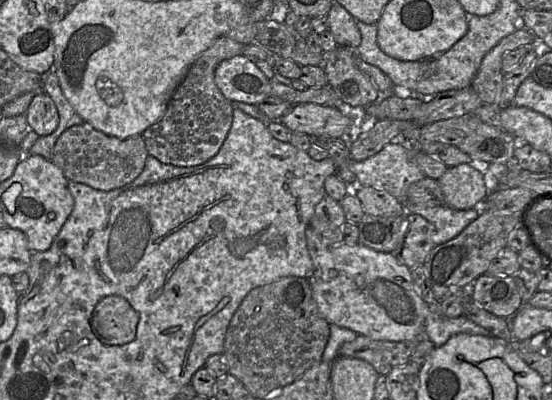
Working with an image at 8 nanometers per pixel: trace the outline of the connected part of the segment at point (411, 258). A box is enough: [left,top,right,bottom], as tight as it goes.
[396,214,435,268]

